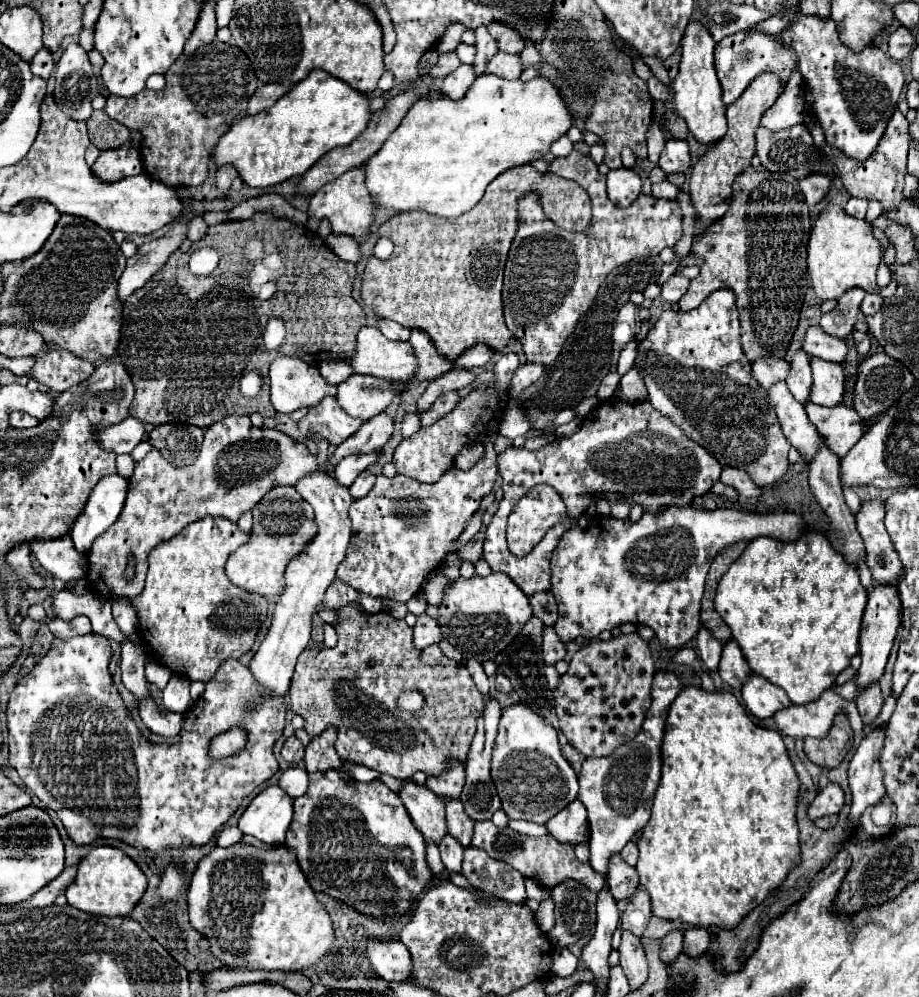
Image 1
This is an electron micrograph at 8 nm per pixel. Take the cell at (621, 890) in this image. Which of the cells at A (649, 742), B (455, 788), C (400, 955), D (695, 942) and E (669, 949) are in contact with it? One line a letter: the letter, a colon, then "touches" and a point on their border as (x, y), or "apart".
A: touches (609, 863)
B: apart
C: apart
D: apart
E: apart

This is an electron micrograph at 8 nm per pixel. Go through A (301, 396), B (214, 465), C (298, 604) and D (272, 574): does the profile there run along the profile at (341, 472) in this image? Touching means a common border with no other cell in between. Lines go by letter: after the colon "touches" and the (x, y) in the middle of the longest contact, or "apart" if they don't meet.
A: apart
B: touches (354, 454)
C: touches (336, 480)
D: apart

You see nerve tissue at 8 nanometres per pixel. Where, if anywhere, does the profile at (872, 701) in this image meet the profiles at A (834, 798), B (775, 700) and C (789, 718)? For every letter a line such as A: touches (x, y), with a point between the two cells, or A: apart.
A: apart
B: apart
C: touches (859, 713)

